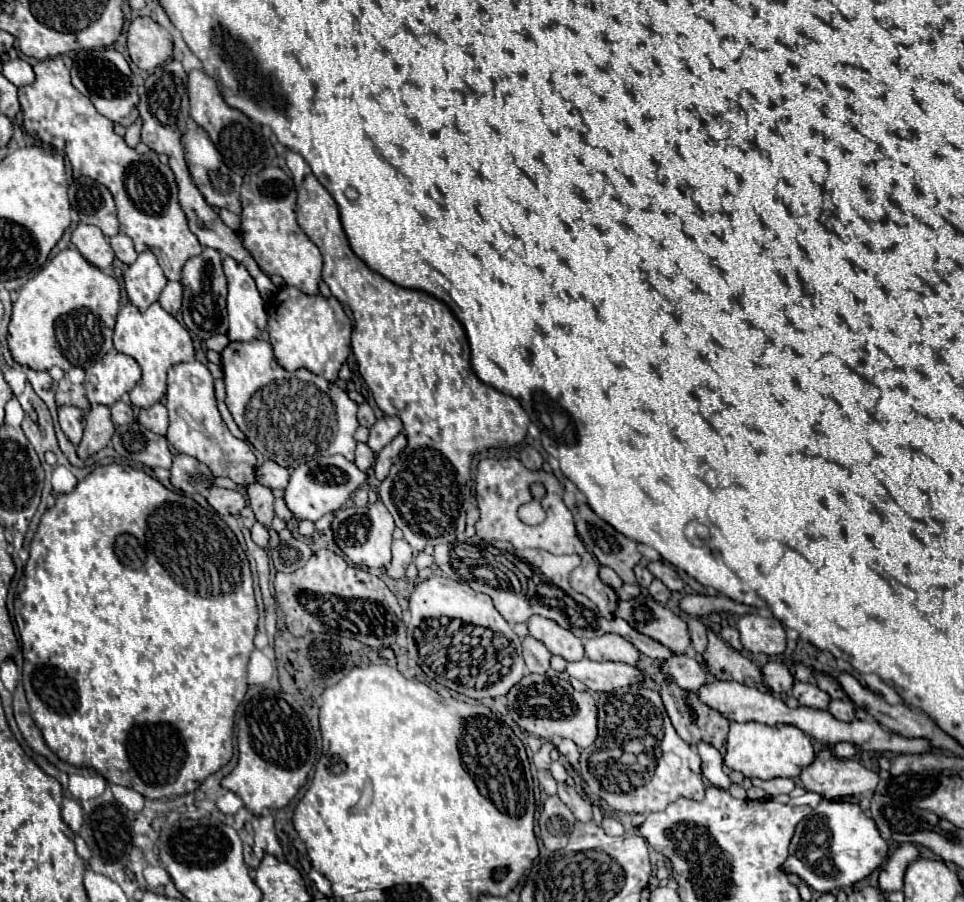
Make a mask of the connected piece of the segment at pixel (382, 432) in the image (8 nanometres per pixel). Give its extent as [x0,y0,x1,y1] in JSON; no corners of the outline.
[367,416,403,454]

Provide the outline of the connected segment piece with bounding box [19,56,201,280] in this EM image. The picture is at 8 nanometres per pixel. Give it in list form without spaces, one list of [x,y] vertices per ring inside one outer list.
[[[57,56],[33,66],[35,82],[19,88],[19,102],[23,110],[23,126],[29,134],[35,134],[42,143],[62,150],[67,154],[73,176],[89,176],[107,186],[115,198],[119,230],[125,232],[137,252],[151,248],[159,258],[167,280],[181,280],[183,264],[201,254],[201,244],[187,226],[177,198],[177,182],[167,164],[159,162],[157,152],[137,154],[125,140],[115,134],[113,122],[99,114],[89,98],[73,88],[69,70],[71,58]]]

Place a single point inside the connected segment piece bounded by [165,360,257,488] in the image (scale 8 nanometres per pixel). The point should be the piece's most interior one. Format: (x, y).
(196, 428)

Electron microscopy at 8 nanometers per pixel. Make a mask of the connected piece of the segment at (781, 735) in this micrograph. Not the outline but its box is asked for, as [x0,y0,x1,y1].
[725,722,815,780]

